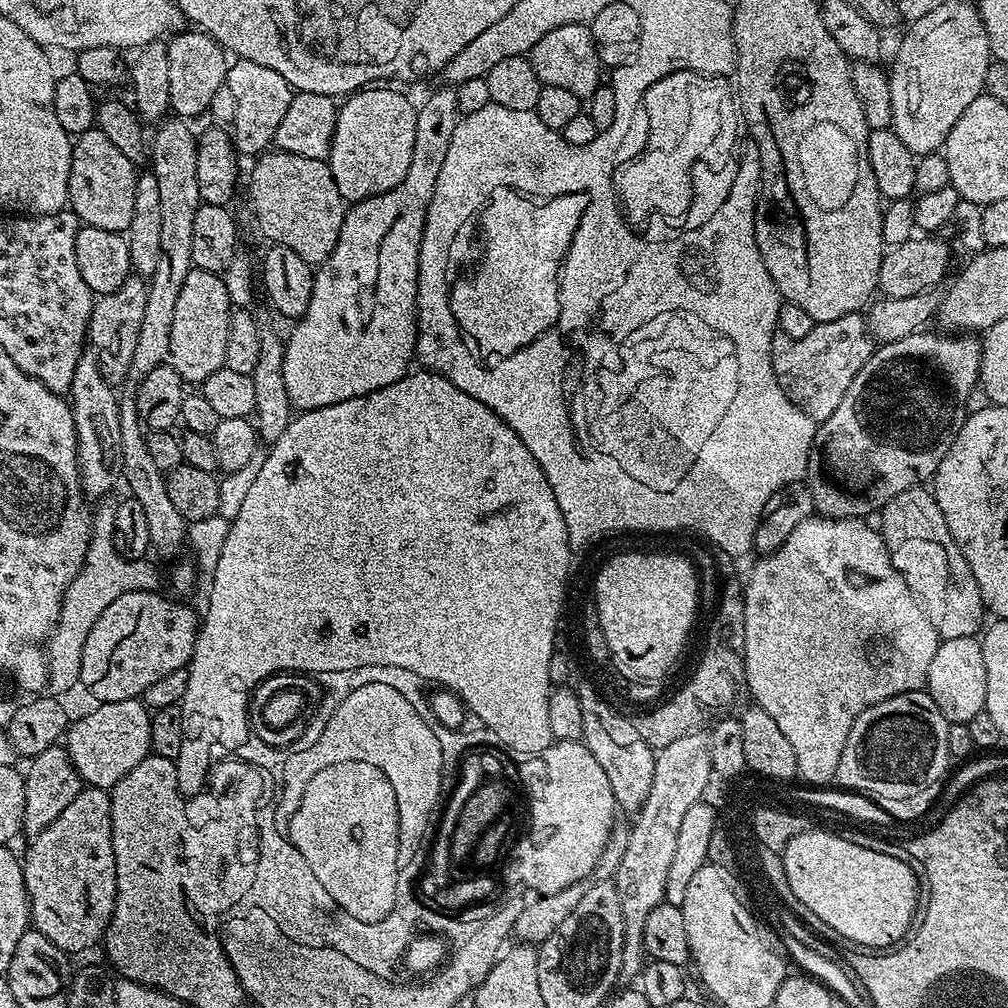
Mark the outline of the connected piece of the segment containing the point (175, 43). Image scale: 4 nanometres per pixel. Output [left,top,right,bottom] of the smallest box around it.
[167,30,229,118]

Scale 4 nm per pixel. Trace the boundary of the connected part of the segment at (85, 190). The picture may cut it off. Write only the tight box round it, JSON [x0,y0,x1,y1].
[68,126,137,234]

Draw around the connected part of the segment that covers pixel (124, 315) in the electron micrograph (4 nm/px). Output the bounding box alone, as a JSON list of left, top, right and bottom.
[88,274,148,386]

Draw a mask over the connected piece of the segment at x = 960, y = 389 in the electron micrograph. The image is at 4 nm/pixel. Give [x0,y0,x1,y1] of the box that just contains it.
[806,330,981,520]

